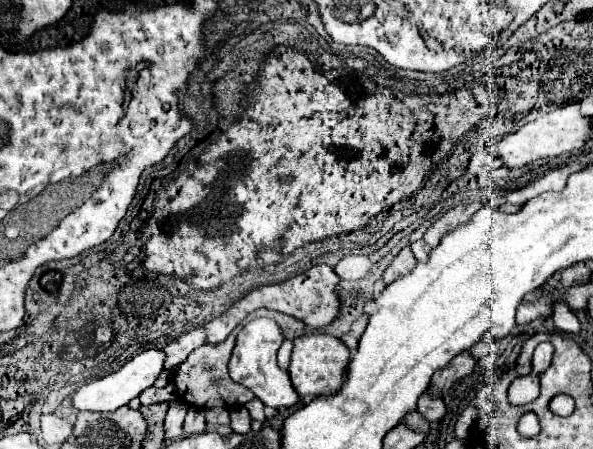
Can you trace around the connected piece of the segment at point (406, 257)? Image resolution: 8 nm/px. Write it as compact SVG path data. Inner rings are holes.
M405 246L405 248L393 258L393 262L387 266L387 270L385 270L385 274L383 274L383 280L389 284L389 282L397 280L399 276L411 272L413 266L415 266L415 256L413 256L411 248Z

